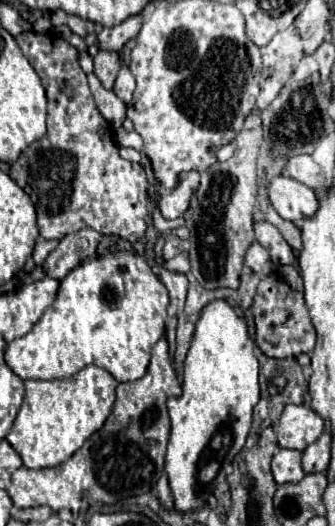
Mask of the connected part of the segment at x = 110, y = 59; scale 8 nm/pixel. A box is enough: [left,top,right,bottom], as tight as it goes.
[93,50,121,90]

